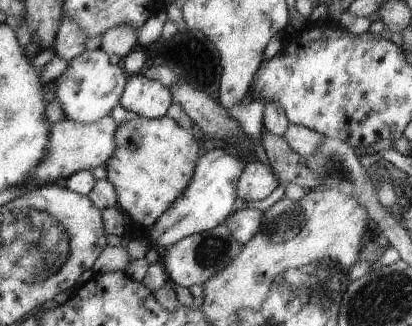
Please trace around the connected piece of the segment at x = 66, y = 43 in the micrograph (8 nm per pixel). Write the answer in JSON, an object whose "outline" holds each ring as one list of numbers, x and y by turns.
{"outline":[[62,18,54,41,55,55,70,62,85,51,86,33,75,20]]}

